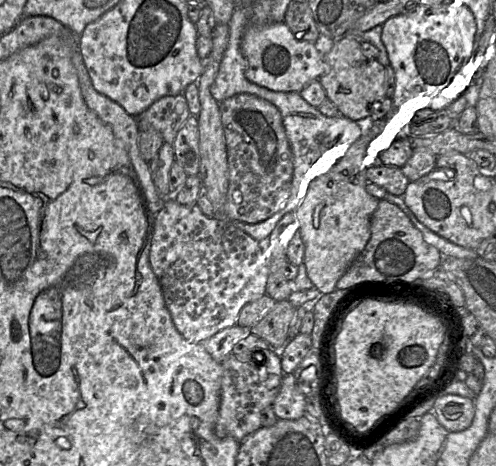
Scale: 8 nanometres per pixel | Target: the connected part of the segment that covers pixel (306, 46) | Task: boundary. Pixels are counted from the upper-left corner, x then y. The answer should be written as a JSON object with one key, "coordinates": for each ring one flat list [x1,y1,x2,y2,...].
{"coordinates":[[285,22,259,25,250,23,241,41,241,51,247,61,246,78,276,92,300,92,326,72,323,54,315,44,299,41]]}

